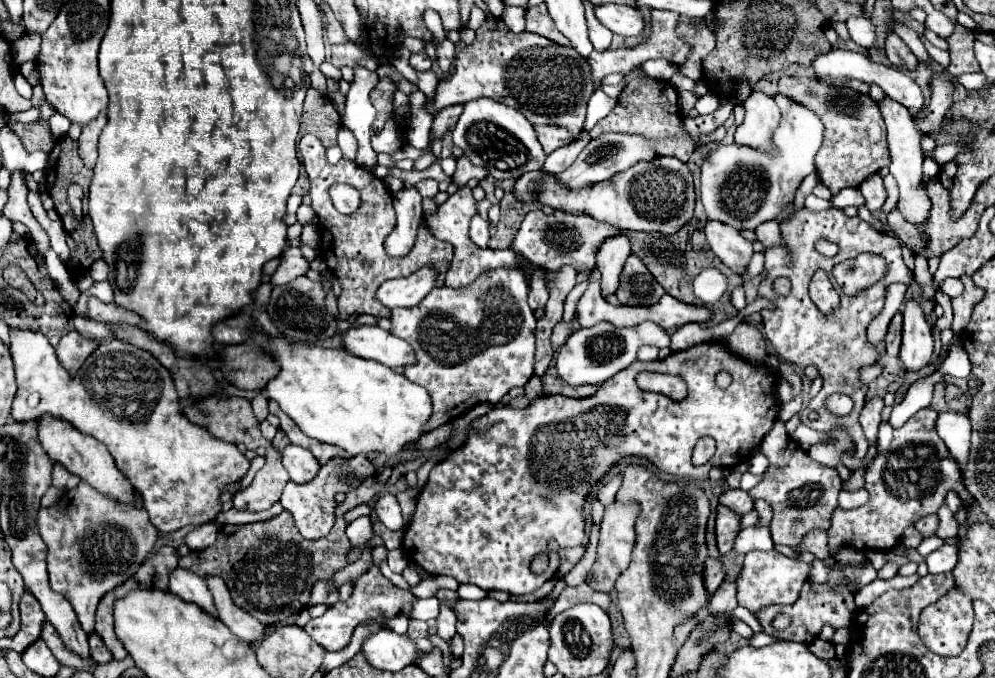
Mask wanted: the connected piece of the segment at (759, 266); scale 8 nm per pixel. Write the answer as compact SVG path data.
M755 252L746 268L750 277L760 275L764 271L764 253Z

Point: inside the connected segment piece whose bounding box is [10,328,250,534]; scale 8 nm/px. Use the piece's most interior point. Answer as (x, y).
(180, 471)

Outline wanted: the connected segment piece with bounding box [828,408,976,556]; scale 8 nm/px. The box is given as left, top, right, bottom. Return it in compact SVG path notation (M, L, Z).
M922 408L902 428L896 428L890 448L880 452L866 468L868 502L854 510L834 508L832 526L828 530L830 556L844 546L854 550L892 550L900 542L904 528L914 526L922 516L936 514L950 490L954 490L960 500L976 504L962 484L958 464L954 464L950 450L936 434L936 418L936 410Z

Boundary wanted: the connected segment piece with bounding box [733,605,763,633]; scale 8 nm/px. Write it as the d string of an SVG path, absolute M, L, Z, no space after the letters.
M738 605L734 609L733 614L744 621L746 624L748 624L752 628L754 633L763 632L763 628L758 620L744 607Z

